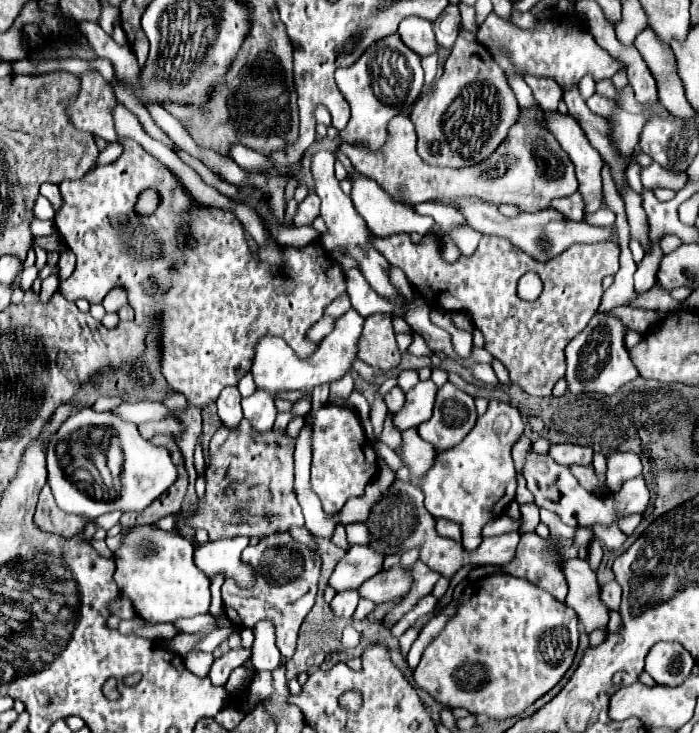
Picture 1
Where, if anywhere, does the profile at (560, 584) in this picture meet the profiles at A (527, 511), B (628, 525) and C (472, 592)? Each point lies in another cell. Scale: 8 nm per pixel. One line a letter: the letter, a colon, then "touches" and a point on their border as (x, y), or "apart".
A: touches (527, 533)
B: apart
C: touches (533, 584)

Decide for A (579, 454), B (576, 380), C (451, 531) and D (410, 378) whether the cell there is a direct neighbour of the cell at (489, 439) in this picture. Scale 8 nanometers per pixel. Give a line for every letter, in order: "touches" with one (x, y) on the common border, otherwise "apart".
A: apart
B: apart
C: touches (454, 522)
D: apart

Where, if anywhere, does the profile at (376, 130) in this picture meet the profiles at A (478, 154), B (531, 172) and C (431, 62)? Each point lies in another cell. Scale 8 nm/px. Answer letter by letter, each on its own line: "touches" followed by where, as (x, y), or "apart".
A: touches (416, 99)
B: touches (383, 146)
C: touches (423, 72)

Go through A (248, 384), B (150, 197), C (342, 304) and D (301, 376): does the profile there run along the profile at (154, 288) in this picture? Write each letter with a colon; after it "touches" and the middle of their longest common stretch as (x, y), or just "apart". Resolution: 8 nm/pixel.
A: touches (242, 376)
B: touches (137, 198)
C: touches (333, 300)
D: touches (284, 342)

